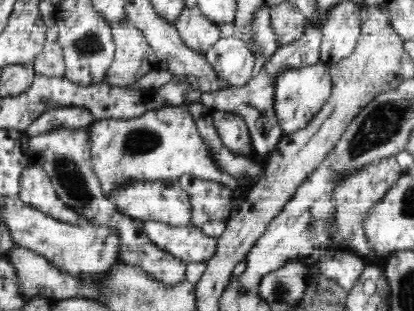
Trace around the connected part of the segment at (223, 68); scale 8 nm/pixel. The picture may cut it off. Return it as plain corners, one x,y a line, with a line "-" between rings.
237,35
223,36
204,56
221,79
231,86
243,87
255,75
255,54

